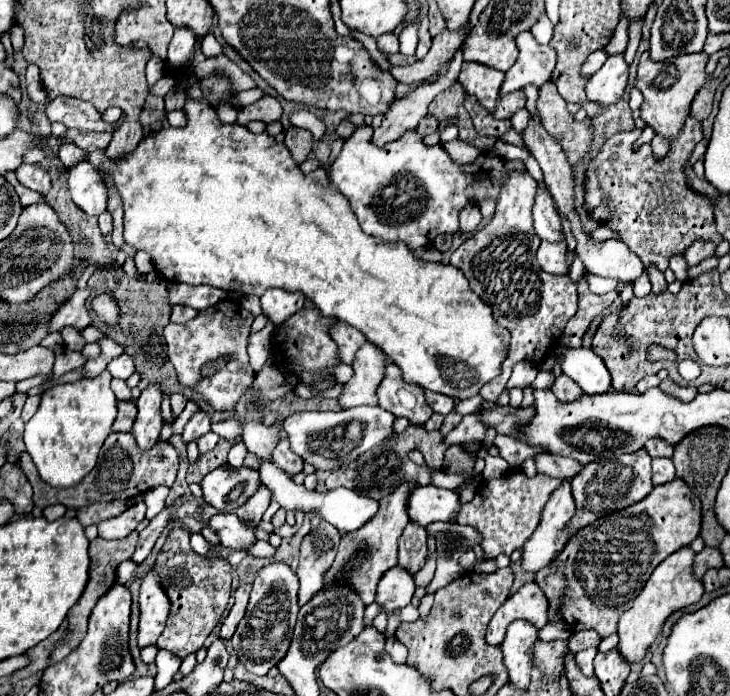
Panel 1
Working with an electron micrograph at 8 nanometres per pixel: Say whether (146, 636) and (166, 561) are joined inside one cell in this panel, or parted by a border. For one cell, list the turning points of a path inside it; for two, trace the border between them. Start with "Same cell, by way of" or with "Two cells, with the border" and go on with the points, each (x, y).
Two cells, with the border (154, 568), (157, 569), (161, 584), (168, 592), (170, 600), (170, 614), (166, 621), (166, 628), (159, 636), (156, 645)

